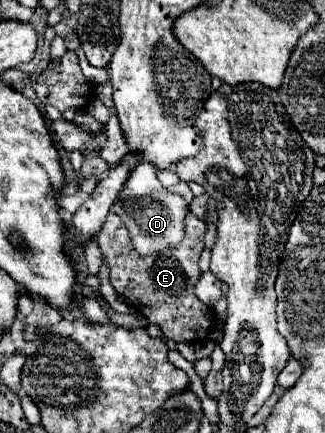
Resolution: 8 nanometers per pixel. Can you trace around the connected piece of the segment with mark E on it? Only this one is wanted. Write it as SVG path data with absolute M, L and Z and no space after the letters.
M109 213L107 221L99 233L99 249L105 265L109 265L109 279L117 293L125 295L133 309L145 317L149 323L161 327L163 335L173 341L187 341L193 343L201 341L213 321L213 313L201 305L193 293L193 285L201 275L197 265L199 255L203 251L203 237L205 237L205 223L195 215L187 213L185 217L185 237L179 245L167 247L165 253L155 257L143 257L131 245L129 231L117 213Z

